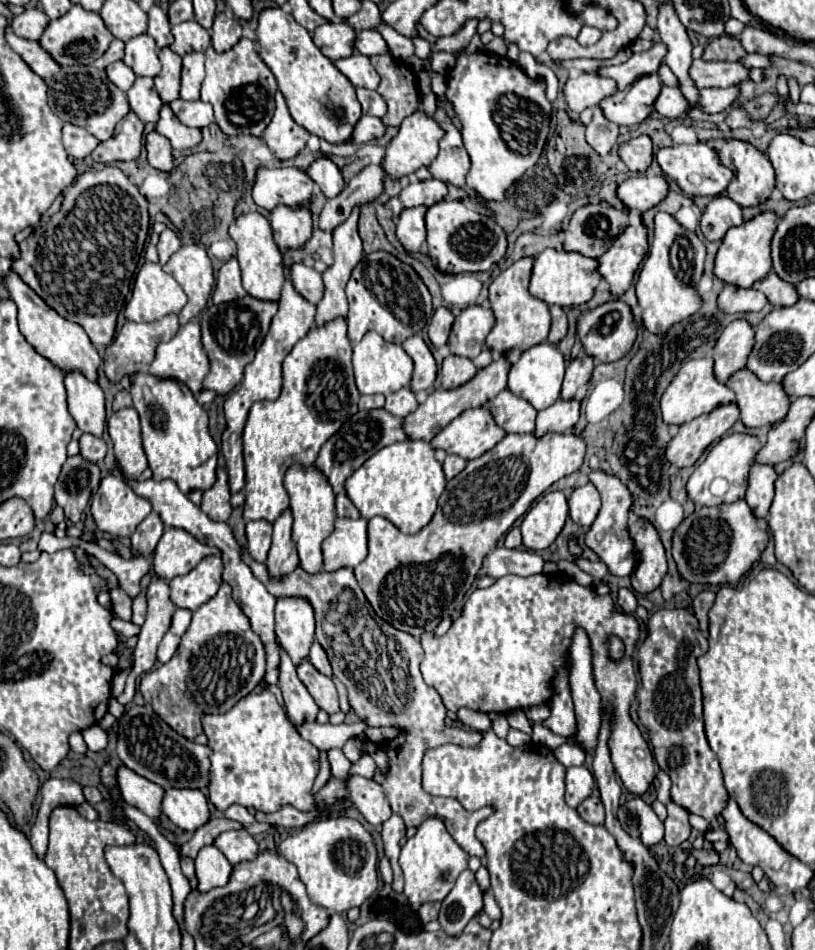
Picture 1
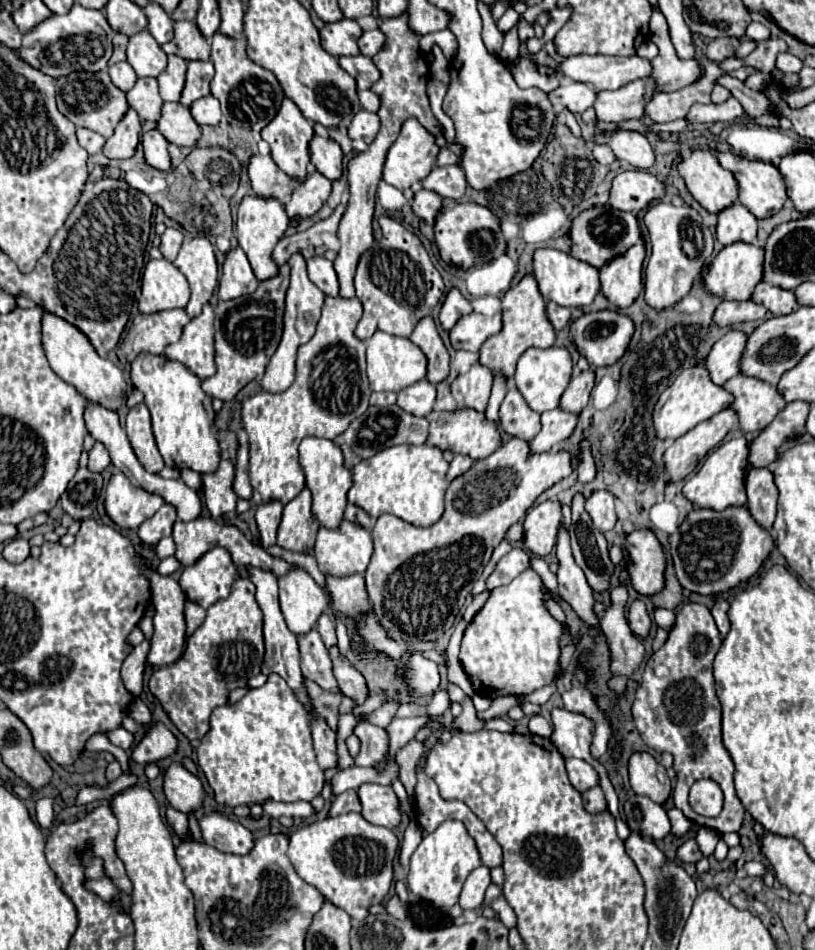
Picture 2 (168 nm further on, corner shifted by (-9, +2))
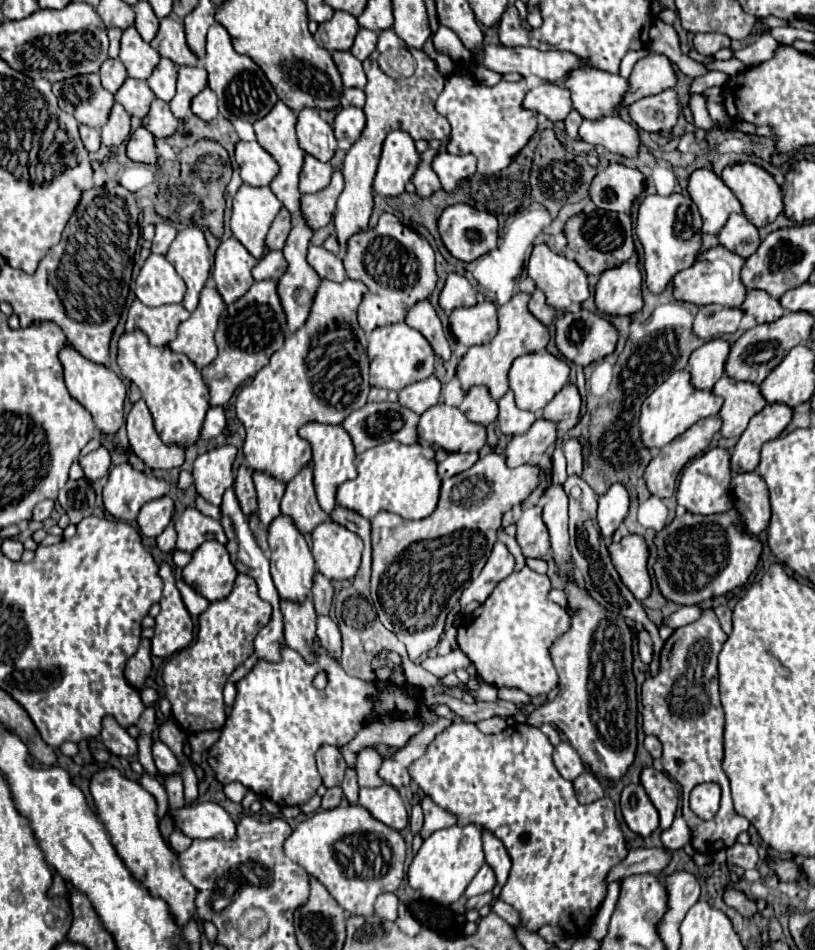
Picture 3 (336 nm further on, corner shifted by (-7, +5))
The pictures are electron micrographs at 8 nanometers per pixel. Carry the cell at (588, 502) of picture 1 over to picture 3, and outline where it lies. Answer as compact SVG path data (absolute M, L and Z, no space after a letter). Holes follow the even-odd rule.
M615 483L605 495L599 497L597 523L603 541L611 541L613 533L625 521L627 513L629 513L629 495L621 483Z

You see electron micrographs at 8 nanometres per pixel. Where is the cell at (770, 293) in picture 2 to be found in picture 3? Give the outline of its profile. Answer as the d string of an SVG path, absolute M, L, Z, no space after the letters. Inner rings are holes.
M749 291L741 309L747 315L753 315L757 323L773 323L775 319L779 319L785 313L781 303L773 299L771 295L767 295L765 291Z

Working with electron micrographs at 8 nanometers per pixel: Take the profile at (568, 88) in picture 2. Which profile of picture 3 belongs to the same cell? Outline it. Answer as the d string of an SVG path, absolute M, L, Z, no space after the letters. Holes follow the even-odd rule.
M547 83L527 91L523 99L523 109L545 115L549 121L557 123L557 121L563 121L571 111L571 99L567 91L563 91L559 85Z

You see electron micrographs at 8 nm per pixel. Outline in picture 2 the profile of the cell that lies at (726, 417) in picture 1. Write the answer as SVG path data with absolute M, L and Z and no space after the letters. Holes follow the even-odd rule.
M725 408L677 438L665 452L665 466L669 466L671 480L679 482L689 472L693 472L693 468L707 456L707 452L713 450L737 424L737 412L733 408Z

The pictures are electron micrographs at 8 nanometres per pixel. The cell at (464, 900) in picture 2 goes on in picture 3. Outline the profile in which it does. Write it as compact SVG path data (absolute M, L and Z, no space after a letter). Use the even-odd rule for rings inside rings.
M483 865L479 869L479 873L475 875L475 879L469 883L469 887L465 889L465 897L475 897L475 895L481 895L481 893L487 893L487 891L493 891L495 887L495 873L489 865Z

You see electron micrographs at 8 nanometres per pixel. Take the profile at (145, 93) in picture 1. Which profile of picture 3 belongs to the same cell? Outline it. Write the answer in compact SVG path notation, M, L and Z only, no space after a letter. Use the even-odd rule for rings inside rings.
M125 79L121 89L115 93L115 101L125 107L131 117L145 119L151 101L155 99L153 91L147 87L147 81L141 79Z

